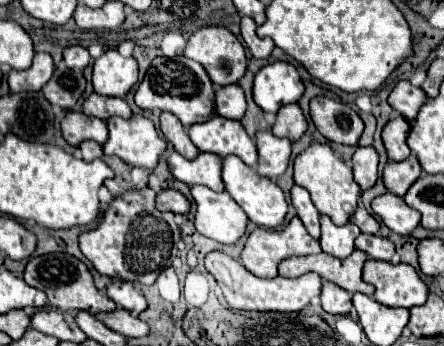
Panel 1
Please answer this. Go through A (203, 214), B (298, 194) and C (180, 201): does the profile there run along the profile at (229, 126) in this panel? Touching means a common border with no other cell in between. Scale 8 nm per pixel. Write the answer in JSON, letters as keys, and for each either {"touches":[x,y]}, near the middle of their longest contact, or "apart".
{"A":"apart","B":"apart","C":"apart"}

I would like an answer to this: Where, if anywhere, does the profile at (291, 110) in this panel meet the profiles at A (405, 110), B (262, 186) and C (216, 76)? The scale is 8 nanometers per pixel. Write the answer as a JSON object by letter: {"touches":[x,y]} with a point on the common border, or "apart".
{"A":"apart","B":"apart","C":"apart"}

